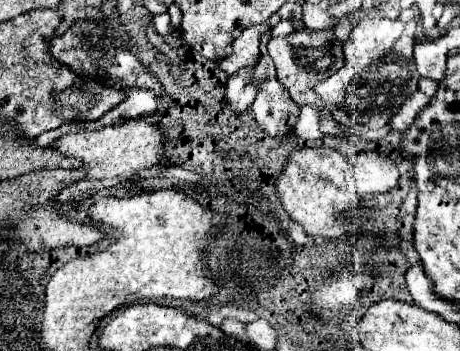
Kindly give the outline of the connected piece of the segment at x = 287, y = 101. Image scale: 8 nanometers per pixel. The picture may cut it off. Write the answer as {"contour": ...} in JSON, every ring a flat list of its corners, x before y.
{"contour":[[266,30,260,36,260,62,254,70,256,84,260,90,252,104,252,114,267,134,284,137,288,130,294,128,300,116,300,108,294,104,294,100,290,98,290,94,276,76,274,62,266,50,268,40,270,40,270,30]]}

